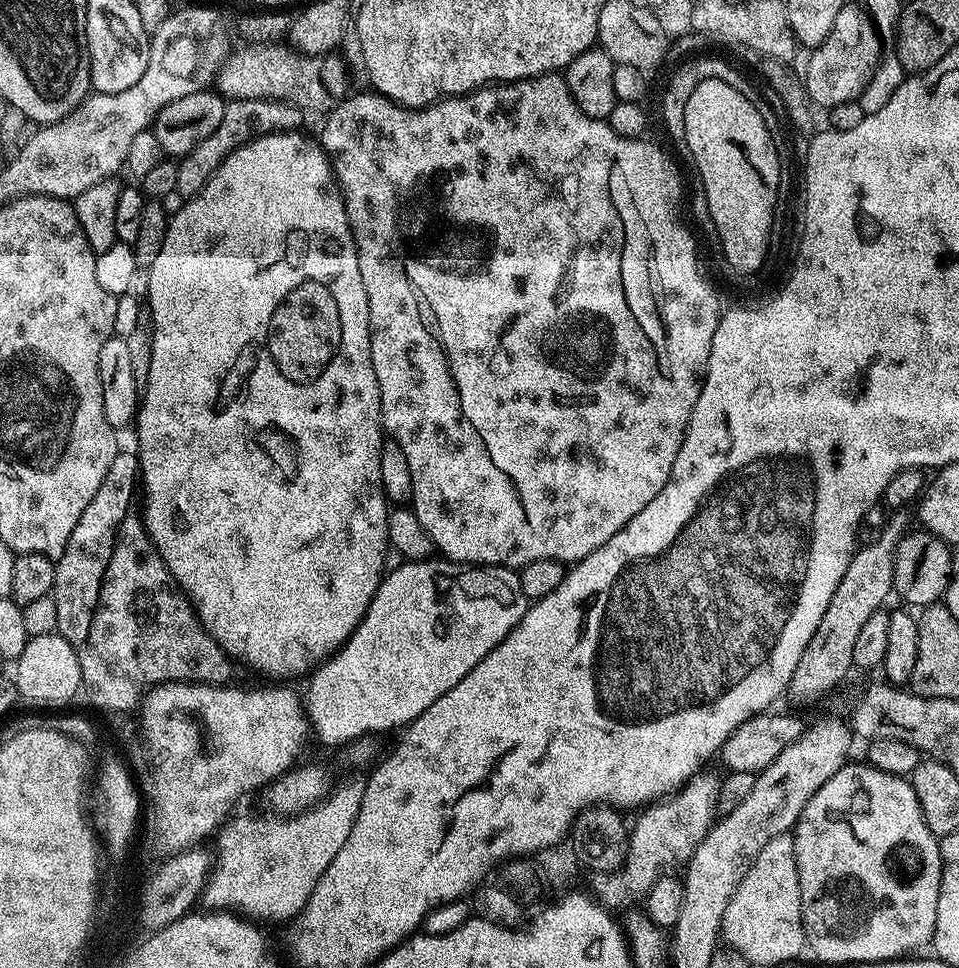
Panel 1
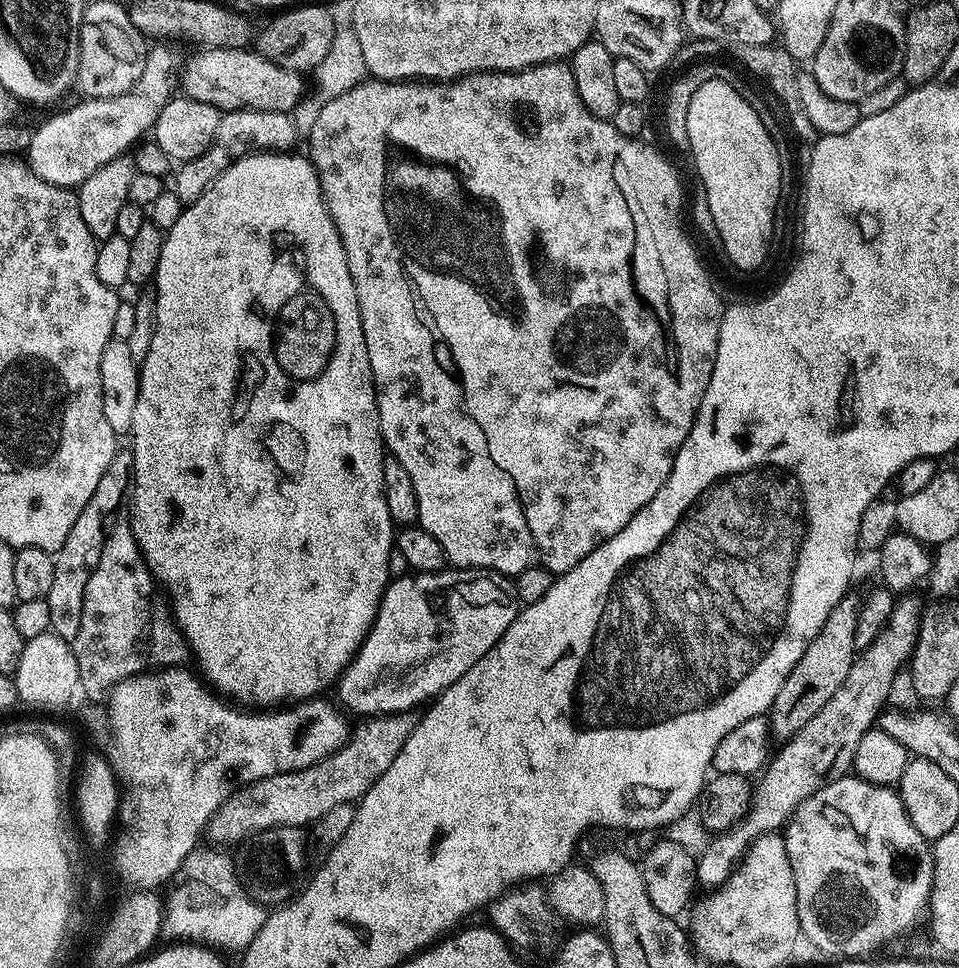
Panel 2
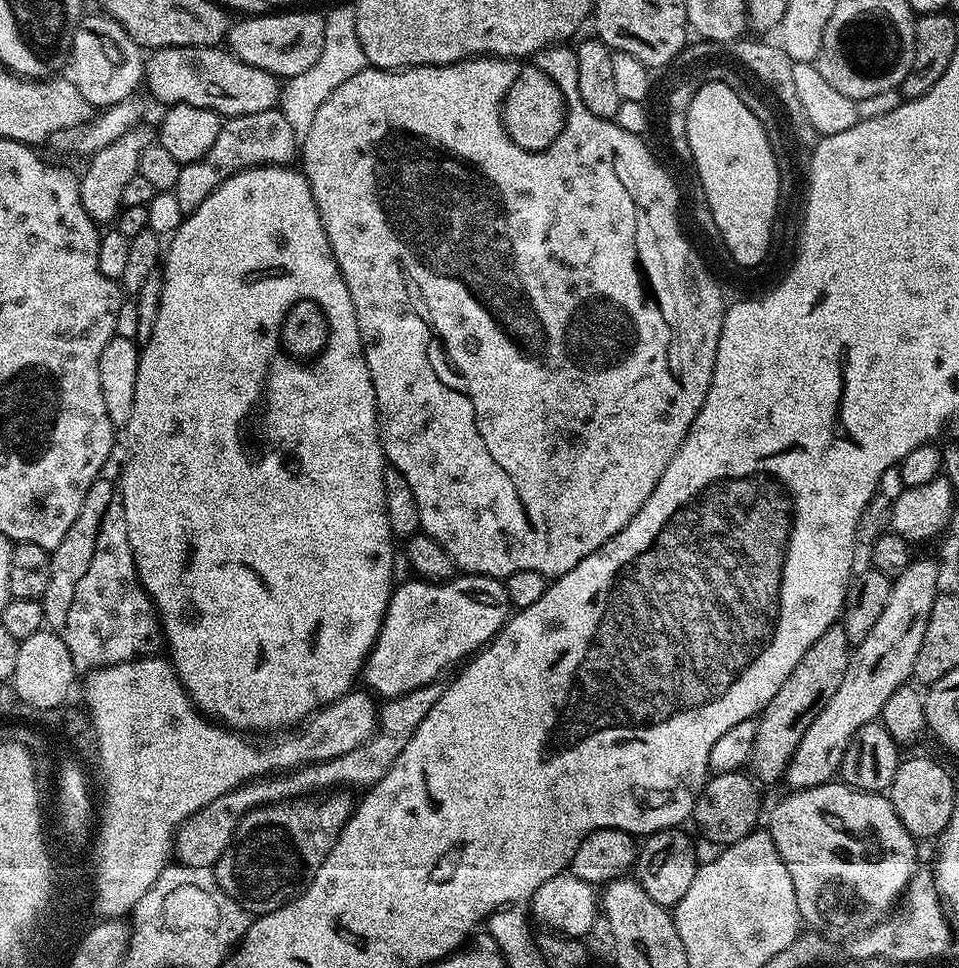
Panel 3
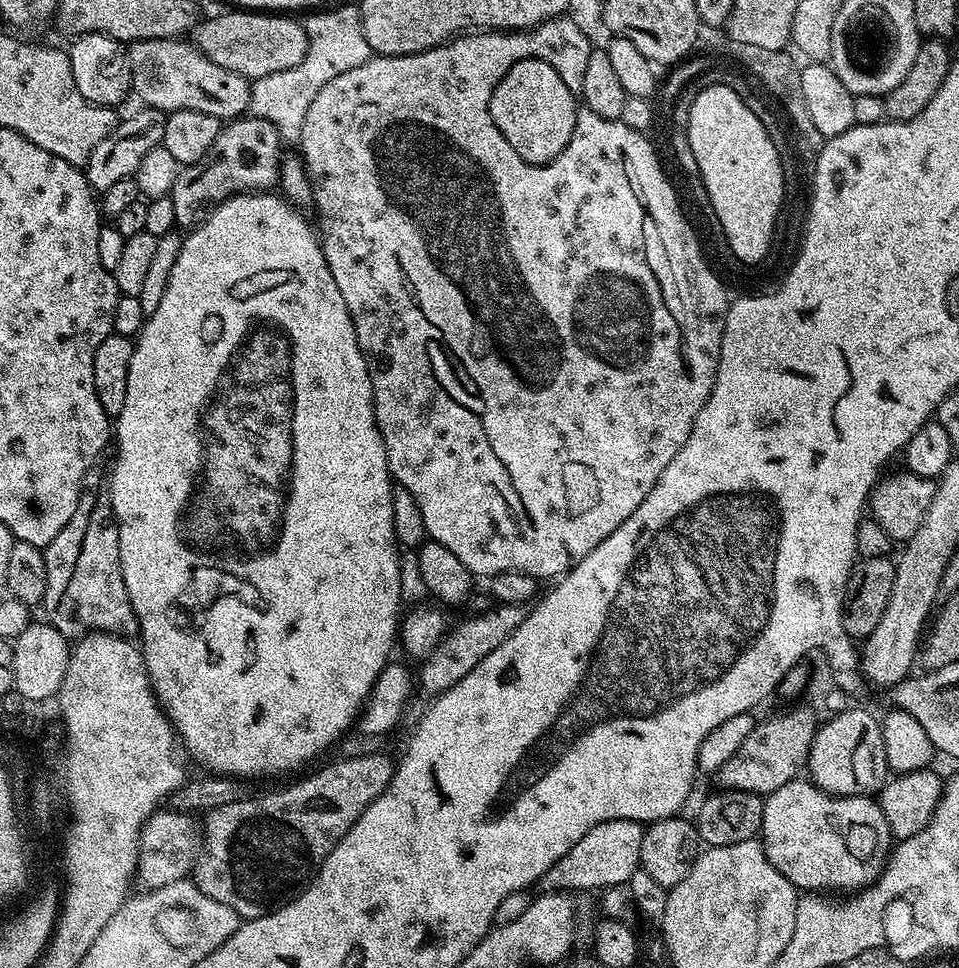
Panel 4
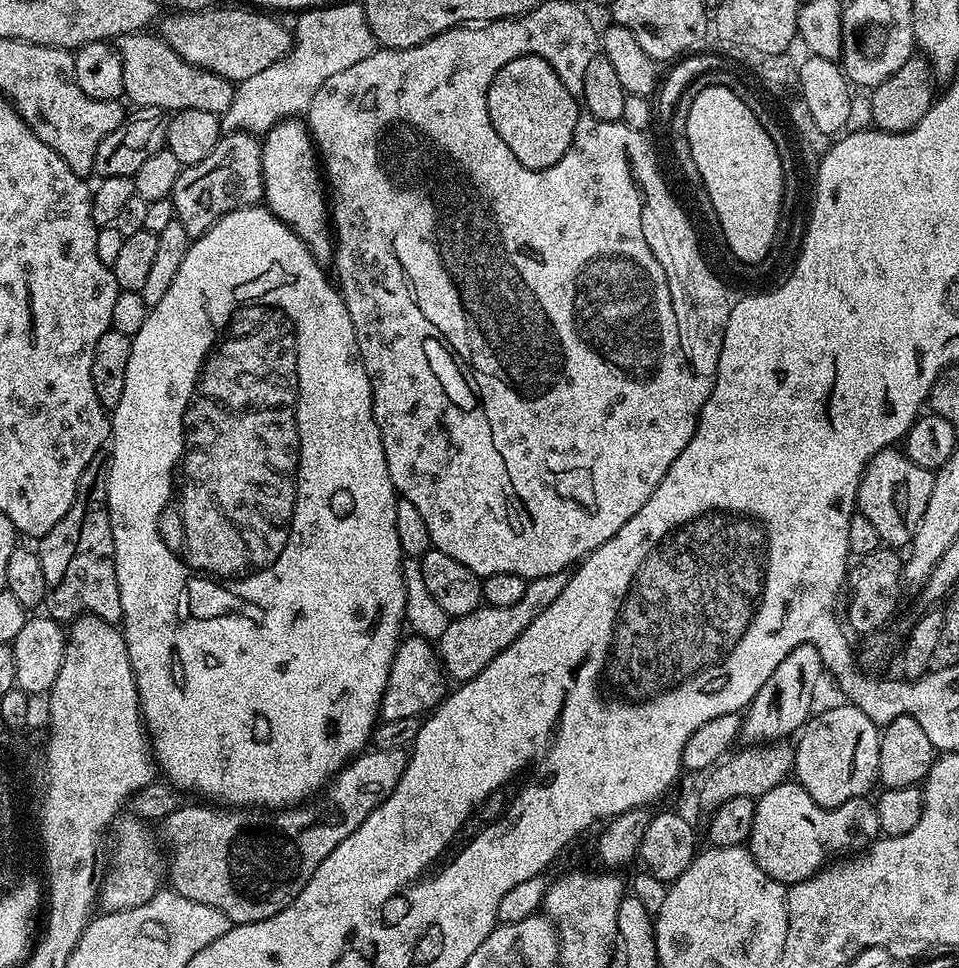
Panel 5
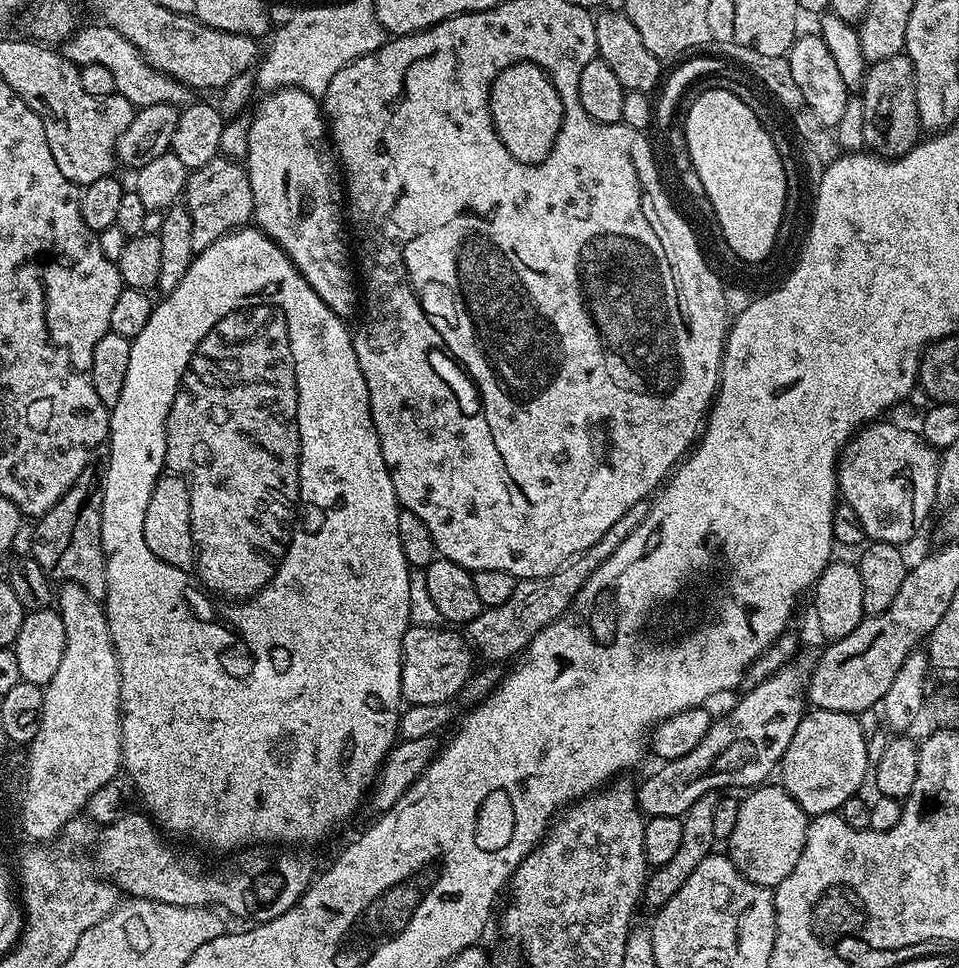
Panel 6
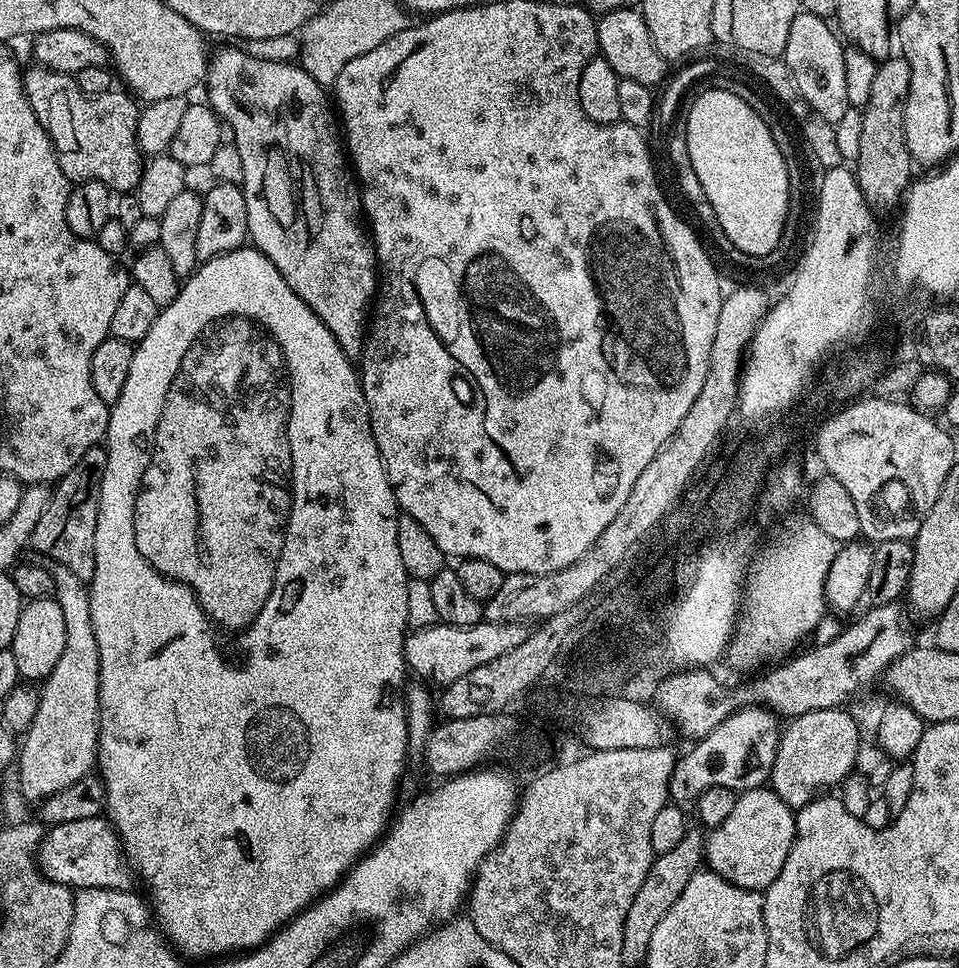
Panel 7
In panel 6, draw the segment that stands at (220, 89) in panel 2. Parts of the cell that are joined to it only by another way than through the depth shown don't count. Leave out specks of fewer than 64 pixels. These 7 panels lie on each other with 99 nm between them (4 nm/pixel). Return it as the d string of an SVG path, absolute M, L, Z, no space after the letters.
M97 22L88 24L85 28L84 25L77 27L76 31L64 41L62 51L71 64L80 68L95 64L106 66L106 70L110 70L110 75L114 78L117 93L126 97L133 109L139 110L159 104L184 106L193 99L193 89L150 66L150 62L146 62L146 58L137 50L134 42L122 38L122 34L118 34L118 30L111 28L109 24Z

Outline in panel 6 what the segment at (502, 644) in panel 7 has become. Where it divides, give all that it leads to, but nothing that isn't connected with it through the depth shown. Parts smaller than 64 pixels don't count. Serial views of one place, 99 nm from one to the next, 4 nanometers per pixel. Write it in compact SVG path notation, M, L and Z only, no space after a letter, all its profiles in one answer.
M409 626L406 630L402 642L402 700L405 705L449 703L453 699L451 696L455 697L471 679L474 652L469 641L456 632L459 631L444 626Z

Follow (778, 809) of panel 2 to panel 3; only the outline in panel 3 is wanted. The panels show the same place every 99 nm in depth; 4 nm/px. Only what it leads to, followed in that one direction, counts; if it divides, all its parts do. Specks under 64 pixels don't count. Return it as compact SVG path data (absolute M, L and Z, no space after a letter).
M916 558L906 566L906 570L900 576L892 580L892 593L886 602L886 610L882 610L878 622L874 622L874 630L870 630L870 634L866 634L863 642L851 649L846 675L842 677L842 686L838 686L834 698L826 702L818 718L810 722L810 730L802 734L802 742L798 742L798 750L794 750L790 758L788 769L782 777L783 783L789 784L787 786L789 789L813 788L829 783L839 773L840 763L846 754L846 746L850 746L857 730L879 721L882 706L886 706L886 698L890 698L890 694L894 694L894 690L898 690L903 684L909 683L914 670L914 658L918 658L922 637L926 635L926 622L930 622L930 606L934 606L934 598L939 593L938 570L939 566L935 559Z

